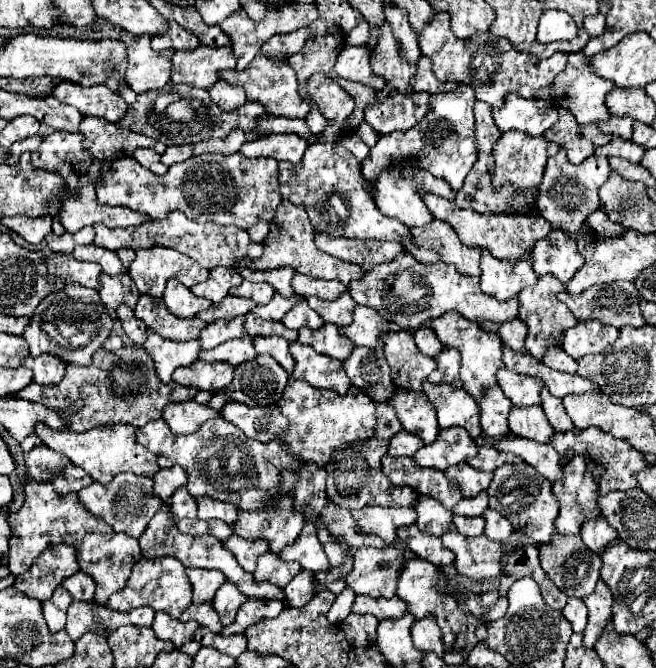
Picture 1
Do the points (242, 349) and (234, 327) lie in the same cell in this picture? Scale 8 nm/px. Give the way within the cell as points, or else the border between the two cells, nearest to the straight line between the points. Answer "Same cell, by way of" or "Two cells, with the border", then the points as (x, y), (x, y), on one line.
Two cells, with the border (201, 349), (212, 350), (214, 349), (214, 347), (220, 346), (222, 343), (228, 342), (229, 340), (241, 339), (247, 336)

